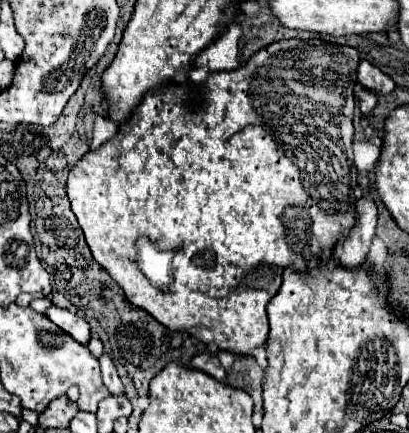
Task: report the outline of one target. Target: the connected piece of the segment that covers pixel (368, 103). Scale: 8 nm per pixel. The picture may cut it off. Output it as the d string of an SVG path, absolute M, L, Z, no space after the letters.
M355 87L355 91L361 95L361 101L359 101L361 115L363 117L371 117L373 115L373 109L377 105L377 95L371 95L369 91L363 91L363 87Z

